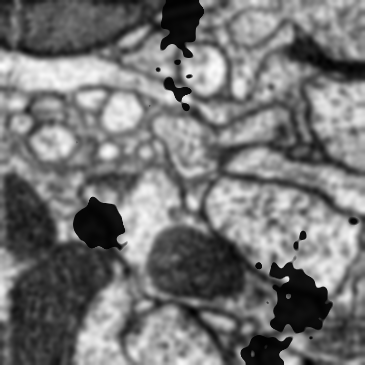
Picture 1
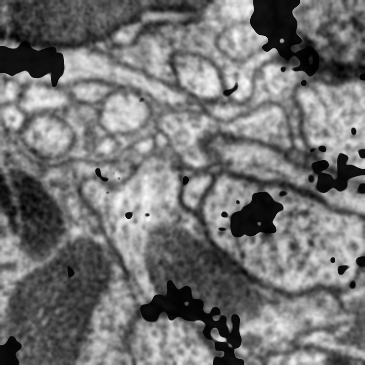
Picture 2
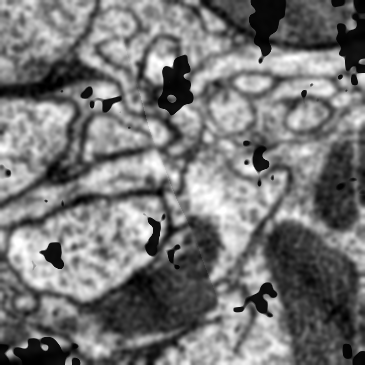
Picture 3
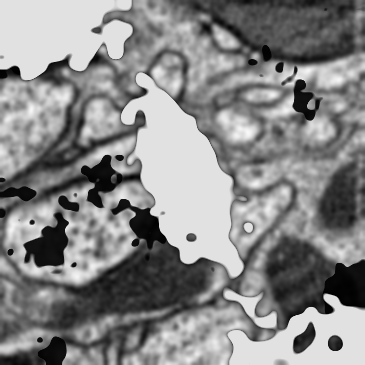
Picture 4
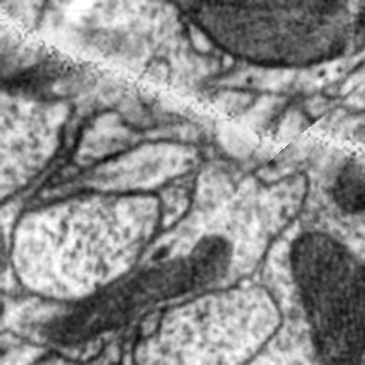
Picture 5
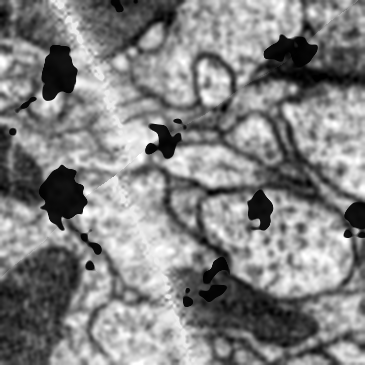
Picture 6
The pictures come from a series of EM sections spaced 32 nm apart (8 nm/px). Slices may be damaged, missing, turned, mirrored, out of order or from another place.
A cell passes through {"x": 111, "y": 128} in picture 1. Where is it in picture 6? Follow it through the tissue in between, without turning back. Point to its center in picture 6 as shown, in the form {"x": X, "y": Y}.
{"x": 143, "y": 138}

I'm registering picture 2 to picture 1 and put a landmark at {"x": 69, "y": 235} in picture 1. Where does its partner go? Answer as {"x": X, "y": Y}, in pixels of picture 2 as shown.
{"x": 75, "y": 232}

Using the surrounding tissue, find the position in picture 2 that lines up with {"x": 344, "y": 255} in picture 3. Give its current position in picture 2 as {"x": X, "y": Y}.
{"x": 29, "y": 272}

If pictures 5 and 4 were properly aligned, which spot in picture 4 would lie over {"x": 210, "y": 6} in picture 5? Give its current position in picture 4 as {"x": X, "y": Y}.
{"x": 239, "y": 5}

